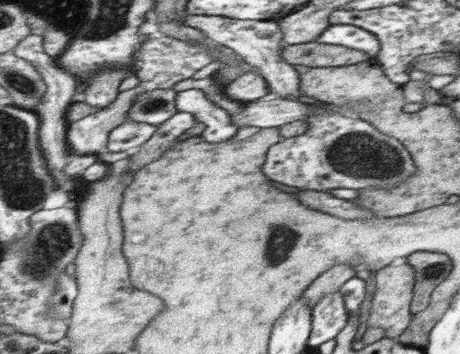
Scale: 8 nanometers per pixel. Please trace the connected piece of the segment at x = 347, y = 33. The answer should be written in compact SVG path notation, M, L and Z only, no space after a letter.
M331 24L317 37L316 41L321 44L335 44L361 50L371 57L378 54L381 44L377 36L350 24Z

